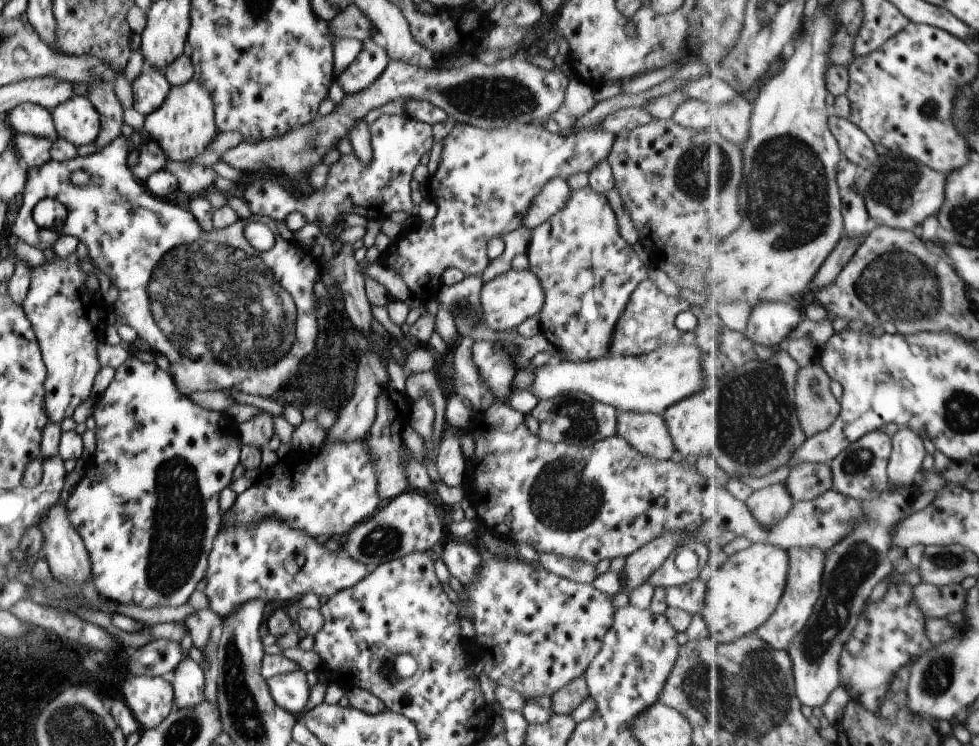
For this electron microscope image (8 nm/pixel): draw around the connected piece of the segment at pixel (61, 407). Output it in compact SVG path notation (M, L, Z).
M74 253L66 260L56 255L54 260L44 262L44 266L32 268L32 280L21 305L38 340L47 371L46 382L44 382L45 408L49 421L54 424L61 424L64 419L72 418L76 408L90 397L94 380L101 369L96 348L103 340L101 333L104 322L100 318L103 311L94 311L90 308L90 300L94 293L90 293L86 288L86 276L87 274L80 270L78 258Z

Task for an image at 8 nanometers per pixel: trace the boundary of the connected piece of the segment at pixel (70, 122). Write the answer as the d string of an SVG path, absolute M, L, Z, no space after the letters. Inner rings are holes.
M86 94L73 95L56 106L51 114L59 138L76 147L96 141L100 131L99 116Z

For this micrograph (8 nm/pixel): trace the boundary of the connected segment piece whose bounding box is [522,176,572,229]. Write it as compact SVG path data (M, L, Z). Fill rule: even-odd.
M562 176L548 180L548 184L540 190L540 194L532 200L522 224L528 229L542 225L556 212L560 212L562 208L566 207L571 196L570 192L572 190L569 183Z

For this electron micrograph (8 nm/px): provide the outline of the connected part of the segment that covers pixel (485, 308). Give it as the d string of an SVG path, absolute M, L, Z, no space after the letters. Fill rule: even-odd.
M510 270L500 274L490 282L483 282L480 290L480 305L482 306L482 324L492 331L517 329L524 320L537 316L544 304L544 288L532 270L517 272Z

